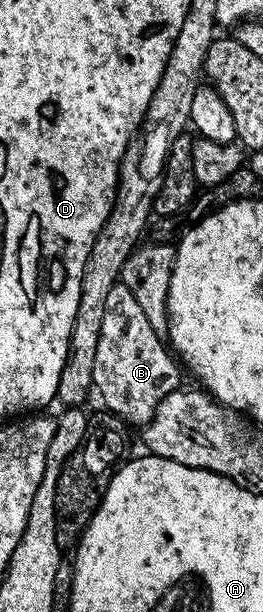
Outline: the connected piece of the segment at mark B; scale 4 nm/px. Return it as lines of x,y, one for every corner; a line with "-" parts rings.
120,282
113,284
107,293
107,307
103,309
103,330
99,330
99,347
95,349
93,371
93,386
96,395
101,395
104,407
114,416
120,416
126,425
144,426
149,423
164,396
182,387
180,370
166,341
153,329
151,322
147,322
147,314
143,314
139,302
135,302
131,290
127,290
127,286

